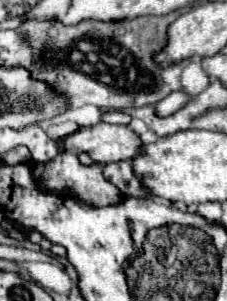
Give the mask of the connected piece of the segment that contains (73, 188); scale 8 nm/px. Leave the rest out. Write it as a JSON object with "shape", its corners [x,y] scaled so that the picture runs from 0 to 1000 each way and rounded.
{"shape":[[[256,518],[247,532],[229,532],[229,538],[211,538],[211,545],[154,542],[150,591],[167,598],[172,611],[194,578],[194,591],[185,591],[185,605],[176,605],[176,618],[185,618],[194,631],[220,631],[220,638],[247,631],[247,638],[264,638],[264,645],[344,651],[352,664],[370,664],[370,671],[396,678],[396,684],[520,678],[520,671],[537,664],[537,638],[449,585],[449,565],[458,565],[458,551],[432,545],[432,538],[414,538],[414,545],[396,545],[396,551],[370,551],[370,545],[352,545],[344,518]]]}

